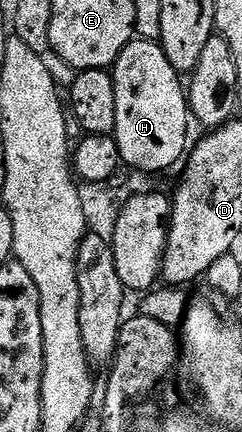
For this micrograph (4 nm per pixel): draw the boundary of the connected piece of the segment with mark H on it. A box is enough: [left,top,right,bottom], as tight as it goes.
[112,37,192,171]

